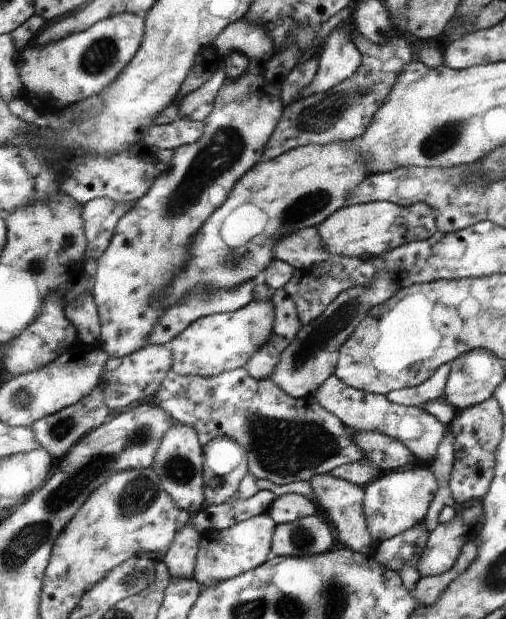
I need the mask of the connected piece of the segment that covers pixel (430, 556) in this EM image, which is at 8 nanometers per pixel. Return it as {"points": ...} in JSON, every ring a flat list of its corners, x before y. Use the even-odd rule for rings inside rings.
{"points":[[470,500,454,515,452,522,438,523,438,526,429,532,429,538,424,546,424,552,415,567,421,577,439,575,450,570,456,564,462,547,466,542,476,541,485,524,485,511,483,501]]}

